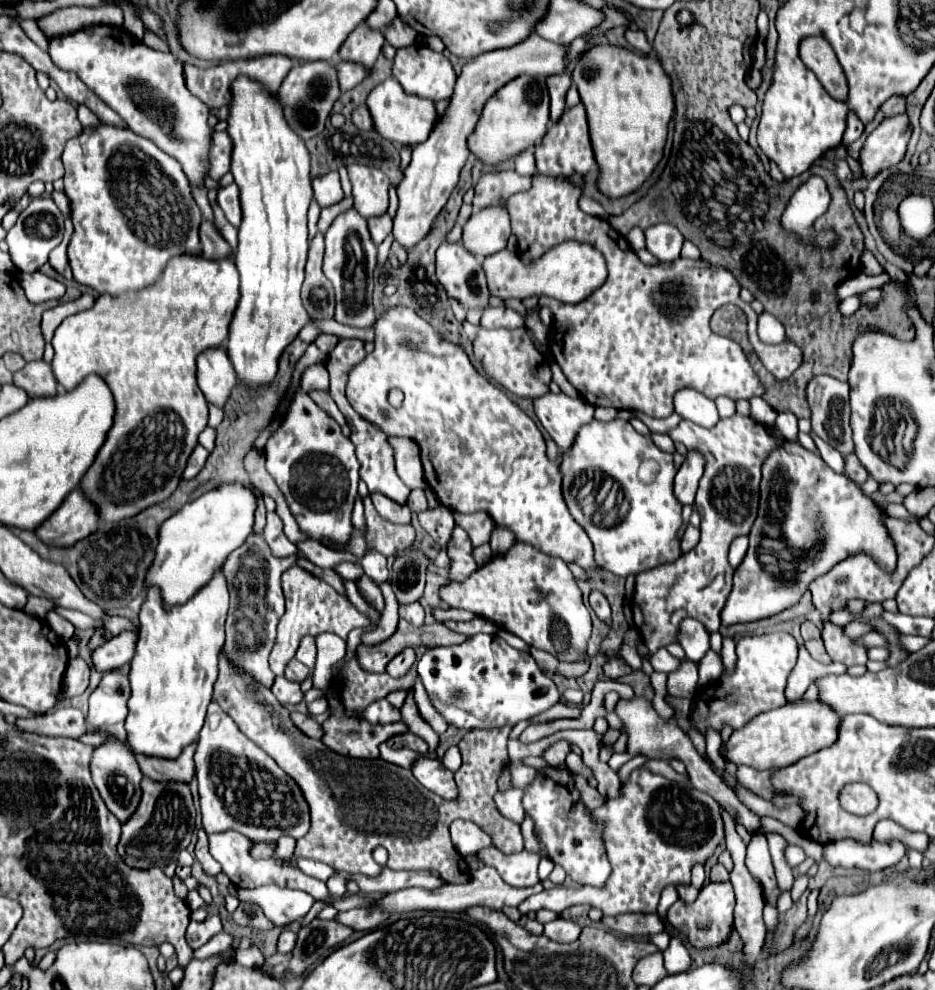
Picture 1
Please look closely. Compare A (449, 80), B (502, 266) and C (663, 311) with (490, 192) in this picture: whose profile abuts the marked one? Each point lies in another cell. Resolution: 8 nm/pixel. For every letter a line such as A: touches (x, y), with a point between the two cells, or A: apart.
A: apart
B: apart
C: touches (522, 190)

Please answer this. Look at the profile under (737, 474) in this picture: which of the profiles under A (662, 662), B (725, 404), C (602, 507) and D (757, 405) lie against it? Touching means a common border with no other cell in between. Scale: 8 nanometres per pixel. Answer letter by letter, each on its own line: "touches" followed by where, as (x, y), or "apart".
A: touches (657, 649)
B: touches (728, 416)
C: touches (659, 565)
D: touches (758, 422)

